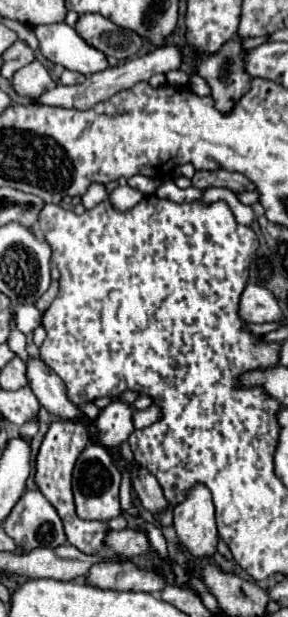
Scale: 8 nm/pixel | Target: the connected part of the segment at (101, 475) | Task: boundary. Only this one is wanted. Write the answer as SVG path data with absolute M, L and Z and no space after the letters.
M89 444L77 458L77 464L73 470L73 496L75 496L75 506L77 506L79 518L107 522L107 520L119 516L121 514L119 484L121 484L121 472L115 466L113 458L109 456L107 448L99 446L99 444Z

